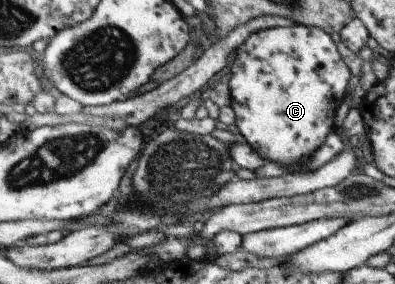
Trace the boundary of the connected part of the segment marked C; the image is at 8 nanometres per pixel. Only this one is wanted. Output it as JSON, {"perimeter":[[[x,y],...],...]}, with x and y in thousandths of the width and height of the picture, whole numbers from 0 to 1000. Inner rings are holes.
{"perimeter":[[[747,81],[737,95],[699,95],[641,116],[615,165],[600,173],[585,254],[577,278],[590,335],[585,377],[597,405],[590,454],[608,465],[671,567],[694,567],[727,588],[772,574],[828,496],[838,461],[851,454],[853,394],[878,342],[884,285],[894,271],[833,116],[805,95]]]}

